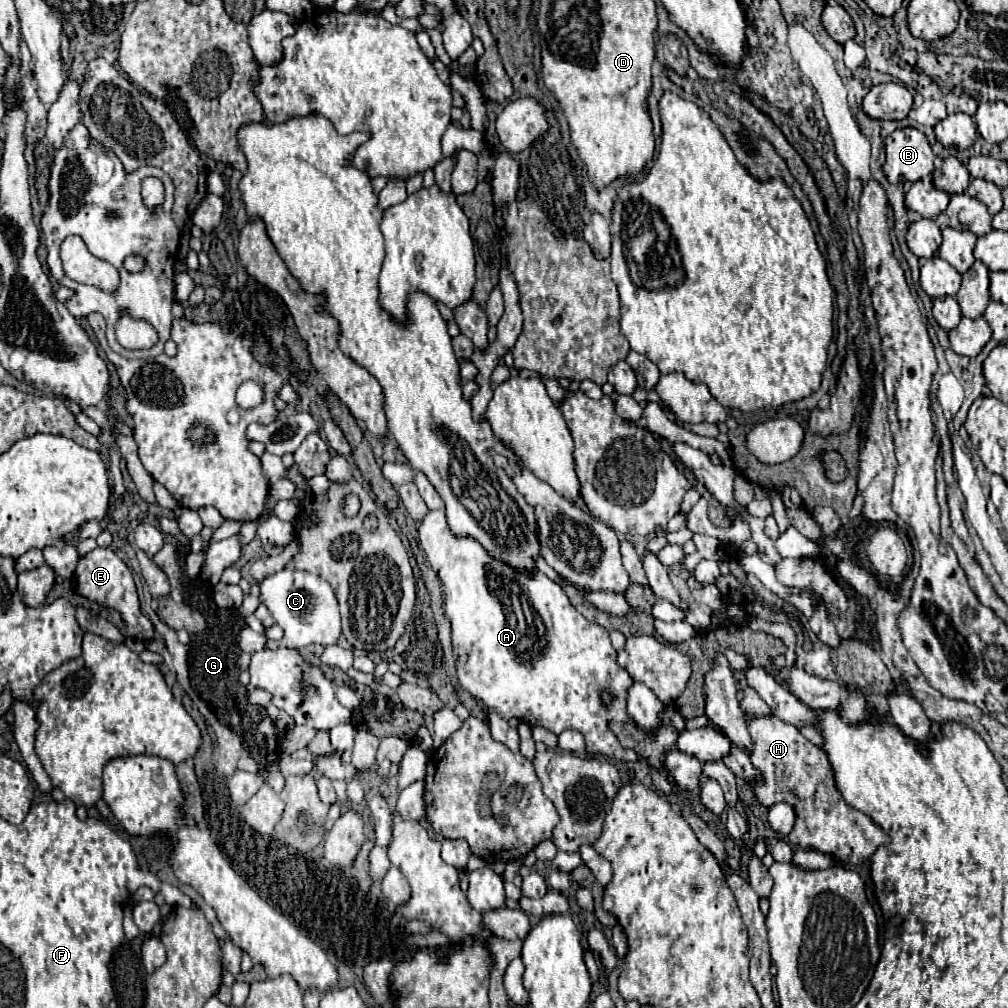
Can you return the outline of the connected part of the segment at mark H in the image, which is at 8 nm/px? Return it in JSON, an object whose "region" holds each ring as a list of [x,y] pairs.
{"region":[[[777,716],[747,718],[747,724],[753,738],[749,756],[763,774],[763,786],[753,786],[753,792],[767,808],[777,802],[787,802],[795,808],[797,822],[789,834],[791,846],[829,852],[841,864],[857,866],[869,860],[879,846],[889,844],[889,836],[867,814],[845,802],[835,786],[827,754],[819,746],[811,744],[795,726],[785,724]]]}

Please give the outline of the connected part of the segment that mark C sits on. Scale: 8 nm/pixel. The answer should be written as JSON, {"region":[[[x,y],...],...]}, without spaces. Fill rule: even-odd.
{"region":[[[289,568],[275,572],[261,582],[261,602],[269,608],[275,622],[285,630],[283,644],[287,646],[295,646],[299,650],[309,644],[331,646],[337,644],[337,638],[341,636],[341,618],[335,592],[319,576]]]}

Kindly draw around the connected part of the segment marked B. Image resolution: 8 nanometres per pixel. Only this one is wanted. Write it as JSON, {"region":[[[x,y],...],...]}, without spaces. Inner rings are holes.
{"region":[[[917,128],[895,130],[885,140],[885,154],[883,172],[891,184],[917,182],[933,172],[935,154],[927,136]]]}

